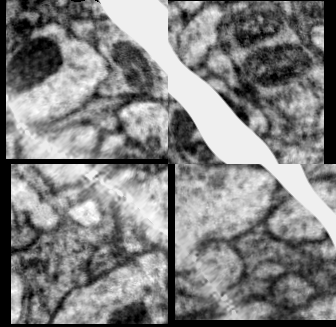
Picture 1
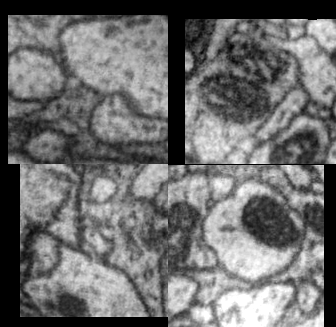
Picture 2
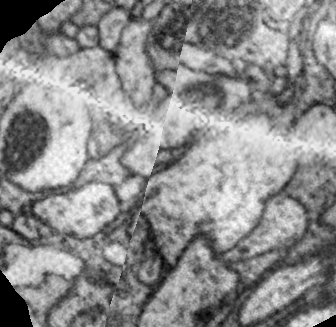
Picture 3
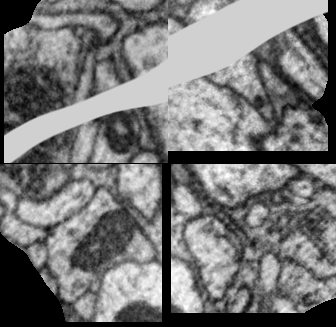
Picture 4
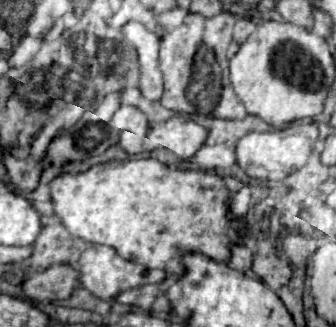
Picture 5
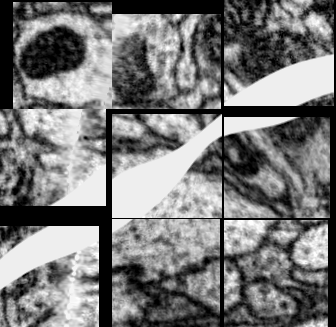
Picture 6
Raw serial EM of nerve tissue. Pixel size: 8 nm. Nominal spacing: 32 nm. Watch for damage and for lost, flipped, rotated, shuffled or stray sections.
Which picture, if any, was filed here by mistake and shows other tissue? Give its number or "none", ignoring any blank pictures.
none

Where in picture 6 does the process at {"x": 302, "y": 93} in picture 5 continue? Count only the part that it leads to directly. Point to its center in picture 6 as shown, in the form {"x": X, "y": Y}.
{"x": 65, "y": 61}

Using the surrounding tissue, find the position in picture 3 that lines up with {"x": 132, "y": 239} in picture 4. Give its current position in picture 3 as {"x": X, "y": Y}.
{"x": 109, "y": 138}

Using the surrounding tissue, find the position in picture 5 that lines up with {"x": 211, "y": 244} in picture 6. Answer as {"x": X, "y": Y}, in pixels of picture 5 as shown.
{"x": 115, "y": 233}

